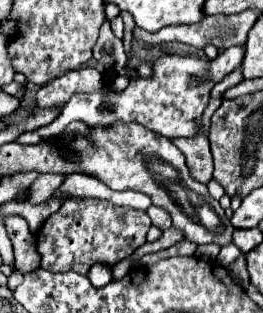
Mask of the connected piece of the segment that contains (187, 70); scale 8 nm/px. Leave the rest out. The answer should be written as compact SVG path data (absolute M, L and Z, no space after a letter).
M227 48L211 62L201 62L199 56L181 56L181 54L163 54L153 62L153 74L149 78L135 78L121 92L105 90L93 94L77 94L61 110L59 118L49 126L43 126L35 132L25 132L17 138L19 144L37 144L45 138L57 136L65 130L65 126L73 120L81 120L89 128L111 128L117 122L131 124L137 122L151 132L165 138L193 138L203 134L205 128L201 124L203 110L209 104L209 94L217 82L221 82L229 72L235 70L243 60L243 48Z

